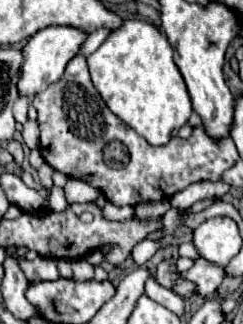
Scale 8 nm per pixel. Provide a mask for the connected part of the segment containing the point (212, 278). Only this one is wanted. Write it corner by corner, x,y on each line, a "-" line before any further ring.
195,259
195,265
189,271
181,273
181,279
191,281
195,285
195,293
203,299
211,297
217,291
223,277
223,267
211,267
211,263
203,263
203,259

